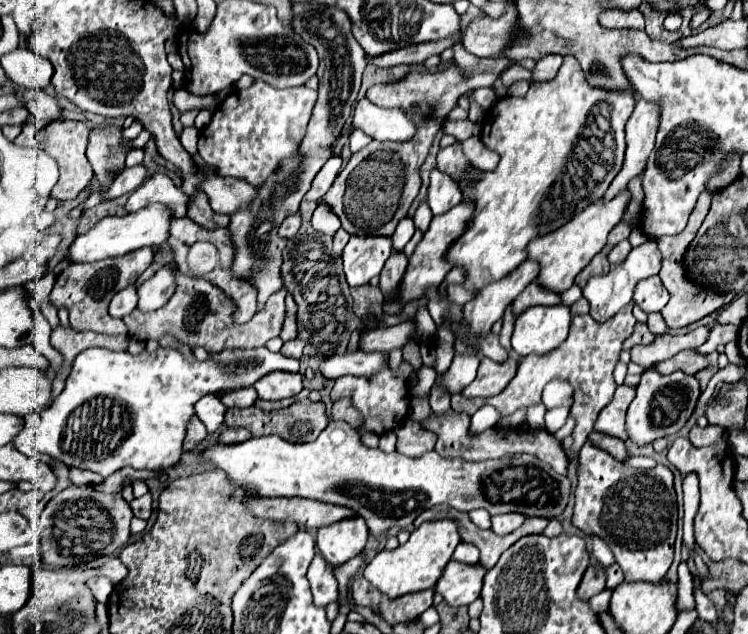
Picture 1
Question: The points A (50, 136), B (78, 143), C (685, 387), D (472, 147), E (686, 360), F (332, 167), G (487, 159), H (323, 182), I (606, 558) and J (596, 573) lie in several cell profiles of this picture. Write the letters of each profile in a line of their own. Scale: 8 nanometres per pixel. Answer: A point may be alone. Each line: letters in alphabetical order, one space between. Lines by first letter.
A B
C
D G
E
F H
I
J

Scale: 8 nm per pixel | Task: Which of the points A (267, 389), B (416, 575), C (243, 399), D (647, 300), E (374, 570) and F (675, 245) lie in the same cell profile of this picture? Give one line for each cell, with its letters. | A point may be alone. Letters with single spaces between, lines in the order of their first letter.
A
B E
C
D
F

